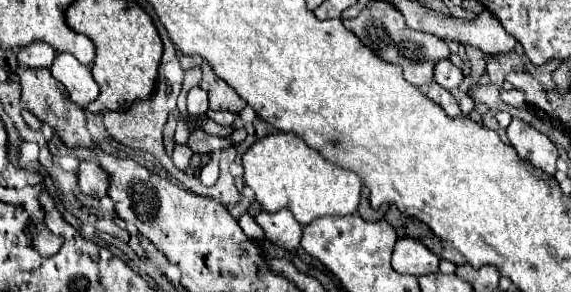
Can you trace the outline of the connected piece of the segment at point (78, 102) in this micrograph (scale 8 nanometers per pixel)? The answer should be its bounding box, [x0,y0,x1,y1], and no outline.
[51,56,99,108]

